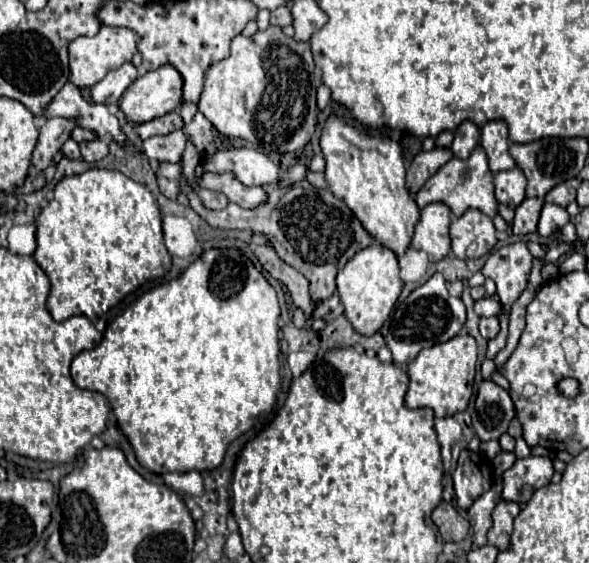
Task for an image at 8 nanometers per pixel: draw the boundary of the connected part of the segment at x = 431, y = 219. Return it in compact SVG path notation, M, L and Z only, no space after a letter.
M442 202L428 204L420 210L420 220L414 226L410 248L424 250L430 262L442 260L450 250L450 208Z

